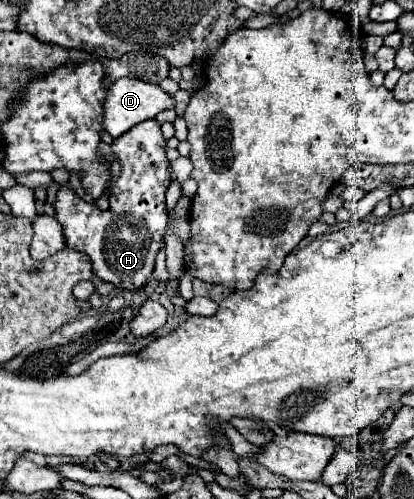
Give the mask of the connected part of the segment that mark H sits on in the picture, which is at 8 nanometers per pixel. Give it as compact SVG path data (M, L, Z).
M144 121L142 125L136 125L130 129L130 133L124 133L122 137L112 141L112 151L116 159L122 165L120 177L114 181L110 195L108 195L108 209L102 211L98 205L88 203L82 199L70 185L60 185L54 201L54 217L62 225L64 241L70 249L76 249L80 253L86 253L90 257L94 273L106 281L112 283L114 287L126 289L126 291L136 291L144 287L150 281L150 275L154 271L154 259L156 253L164 247L164 231L166 231L166 203L164 203L164 193L170 183L170 163L166 159L166 141L162 137L160 125L156 121Z

